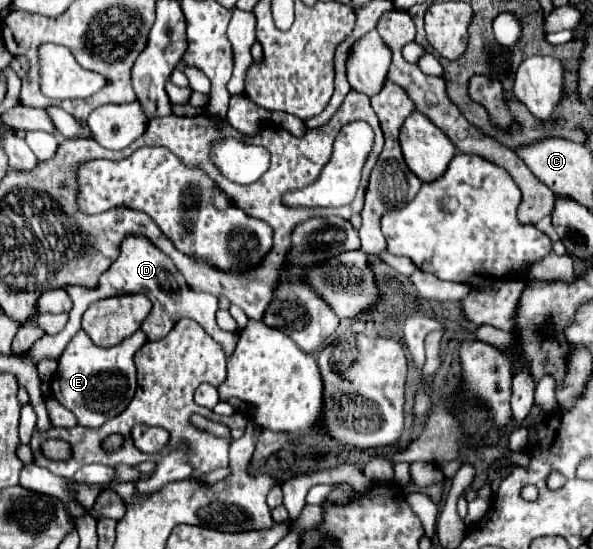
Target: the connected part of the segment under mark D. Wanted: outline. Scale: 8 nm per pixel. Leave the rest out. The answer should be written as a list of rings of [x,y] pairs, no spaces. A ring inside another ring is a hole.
[[[129,234],[129,236],[123,238],[123,244],[121,244],[119,250],[121,250],[119,258],[115,260],[115,264],[111,264],[111,268],[107,268],[107,272],[103,272],[103,276],[99,276],[99,284],[95,288],[73,286],[73,284],[65,286],[65,292],[73,300],[69,322],[67,322],[67,326],[57,336],[43,336],[43,338],[39,338],[36,341],[26,353],[28,356],[31,356],[33,362],[39,362],[43,358],[55,358],[57,360],[57,356],[65,350],[67,342],[81,328],[81,316],[89,308],[89,304],[93,304],[95,300],[101,300],[101,298],[115,296],[115,294],[133,294],[133,292],[143,292],[153,302],[153,310],[145,318],[145,322],[141,326],[141,330],[147,334],[149,340],[165,338],[179,318],[195,318],[195,322],[199,322],[203,326],[203,330],[207,334],[211,334],[213,340],[235,344],[237,334],[221,330],[217,326],[217,322],[215,322],[217,298],[213,294],[205,294],[205,292],[193,294],[191,288],[187,288],[187,282],[183,280],[183,274],[175,268],[173,260],[165,252],[159,252],[159,248],[155,248],[155,244],[151,240],[145,240],[145,236]]]

